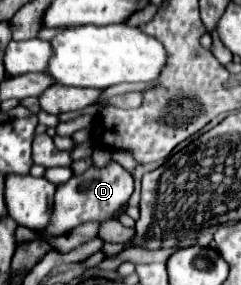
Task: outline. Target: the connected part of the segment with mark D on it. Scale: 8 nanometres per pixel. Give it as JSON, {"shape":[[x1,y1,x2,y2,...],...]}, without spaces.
{"shape":[[108,162,102,168,90,166,84,174,72,176,66,184,56,188,54,196,54,214,50,214,50,226,46,230,38,230,42,236,60,236,68,234,72,228,86,224,86,222,106,222,114,218,118,208,122,208,134,192,132,174,126,172,118,162]]}

